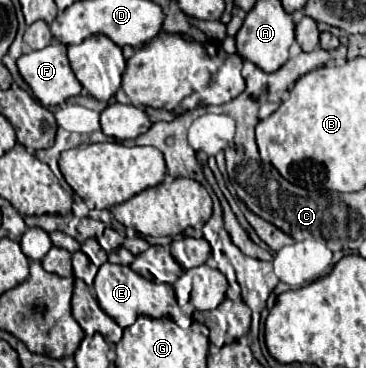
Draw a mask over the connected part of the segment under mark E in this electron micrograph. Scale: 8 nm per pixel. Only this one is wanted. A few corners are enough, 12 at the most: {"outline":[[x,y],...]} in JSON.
{"outline":[[104,263],[93,283],[122,329],[136,317],[182,315],[172,285]]}

